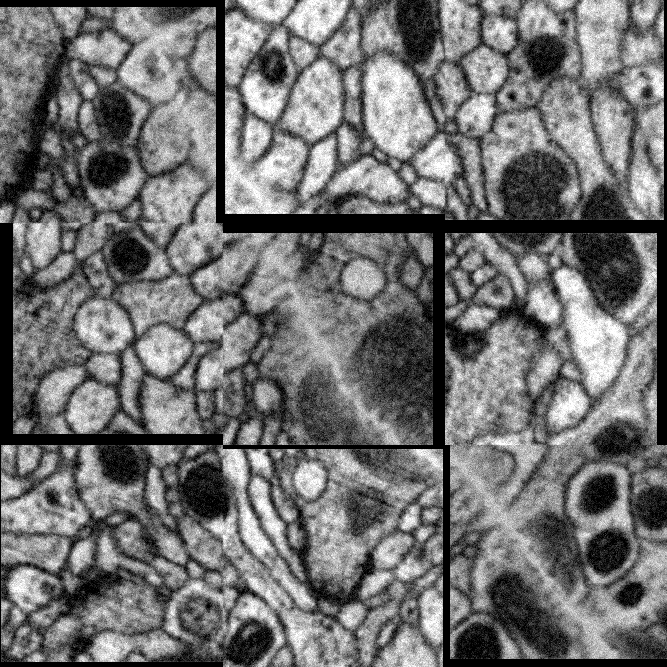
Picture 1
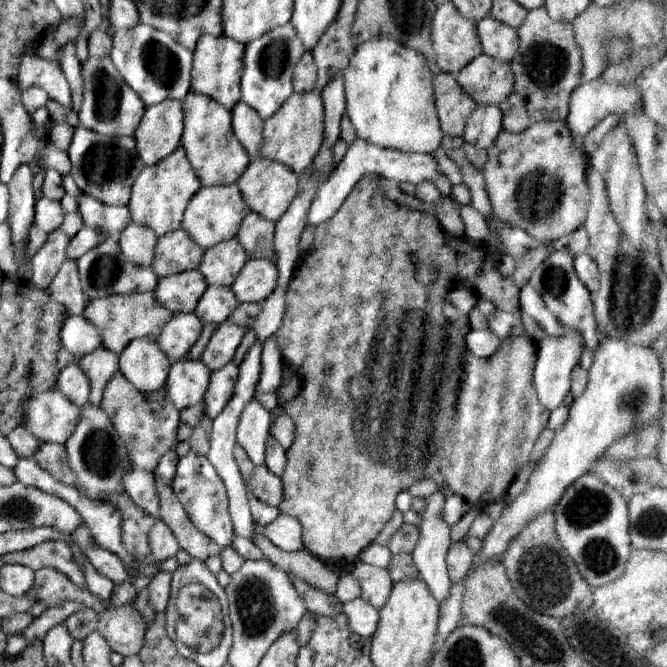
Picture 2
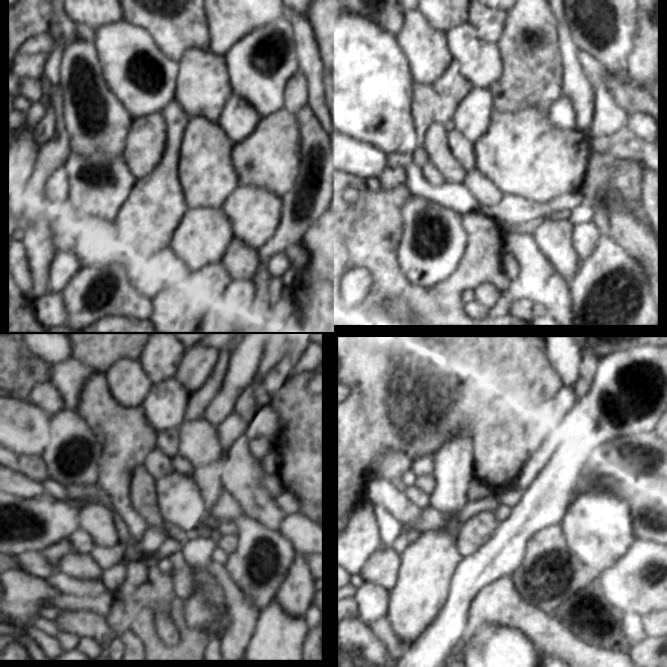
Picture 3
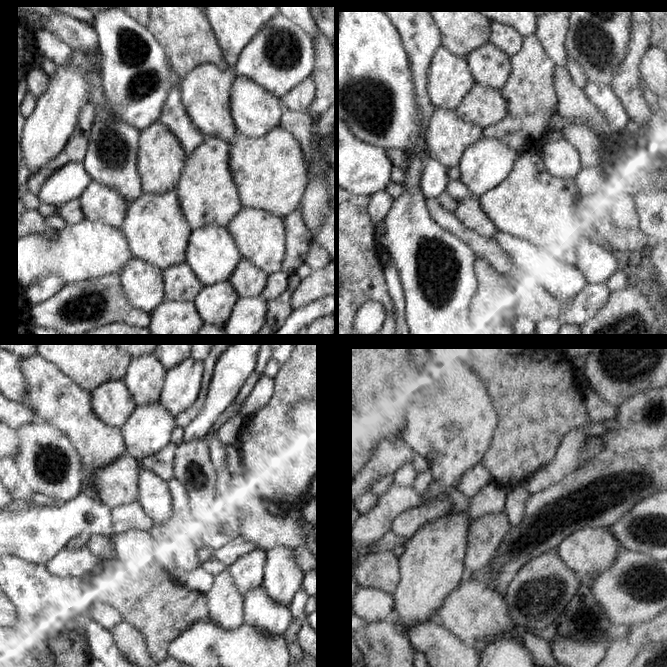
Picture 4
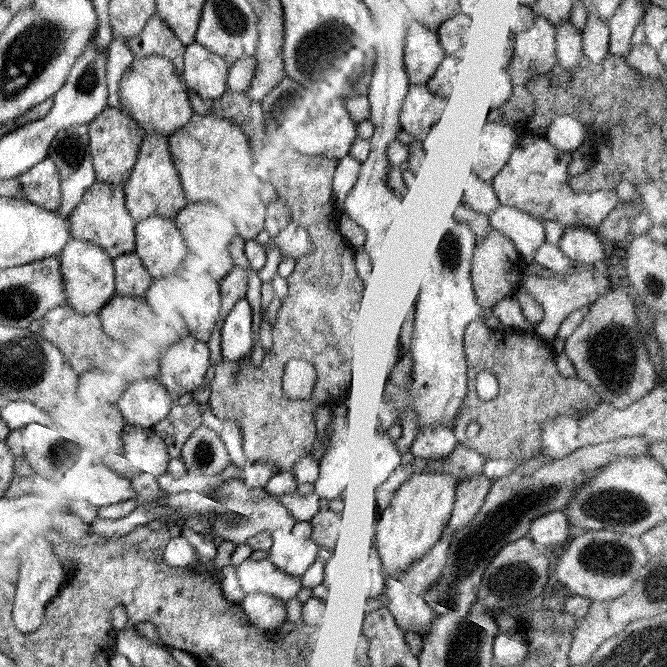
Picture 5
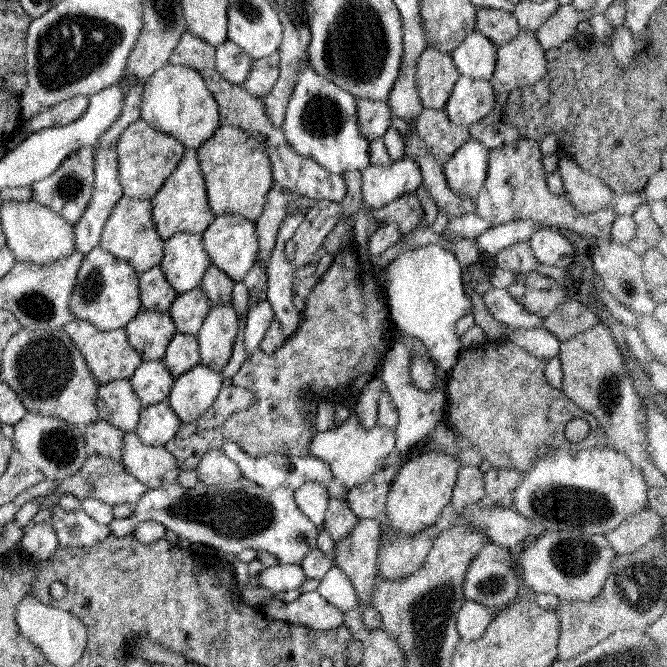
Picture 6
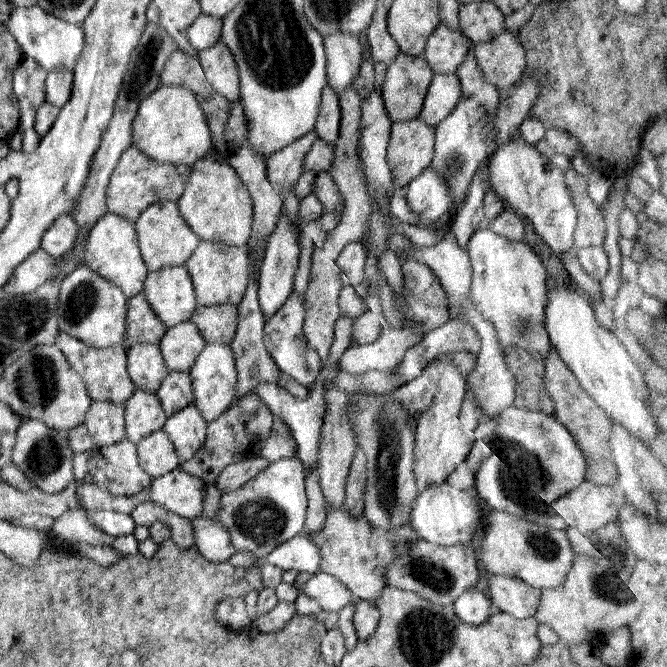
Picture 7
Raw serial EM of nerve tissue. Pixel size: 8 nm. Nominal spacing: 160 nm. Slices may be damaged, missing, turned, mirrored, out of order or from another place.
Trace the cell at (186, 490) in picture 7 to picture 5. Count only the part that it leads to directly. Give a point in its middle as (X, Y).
(99, 486)

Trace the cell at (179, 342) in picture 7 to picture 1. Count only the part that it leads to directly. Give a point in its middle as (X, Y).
(226, 271)

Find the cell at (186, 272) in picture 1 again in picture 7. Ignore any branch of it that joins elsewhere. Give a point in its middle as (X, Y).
(143, 327)

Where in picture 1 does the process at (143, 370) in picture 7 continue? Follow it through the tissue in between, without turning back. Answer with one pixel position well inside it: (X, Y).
(211, 283)

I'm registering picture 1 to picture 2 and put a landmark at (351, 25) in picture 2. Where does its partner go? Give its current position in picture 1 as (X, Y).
(349, 11)

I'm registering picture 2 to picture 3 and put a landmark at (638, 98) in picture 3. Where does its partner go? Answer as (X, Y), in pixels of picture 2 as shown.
(646, 123)

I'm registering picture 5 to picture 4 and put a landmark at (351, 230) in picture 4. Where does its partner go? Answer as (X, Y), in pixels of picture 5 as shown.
(322, 196)

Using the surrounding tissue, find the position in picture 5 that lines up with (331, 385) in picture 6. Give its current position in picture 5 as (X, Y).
(312, 371)

